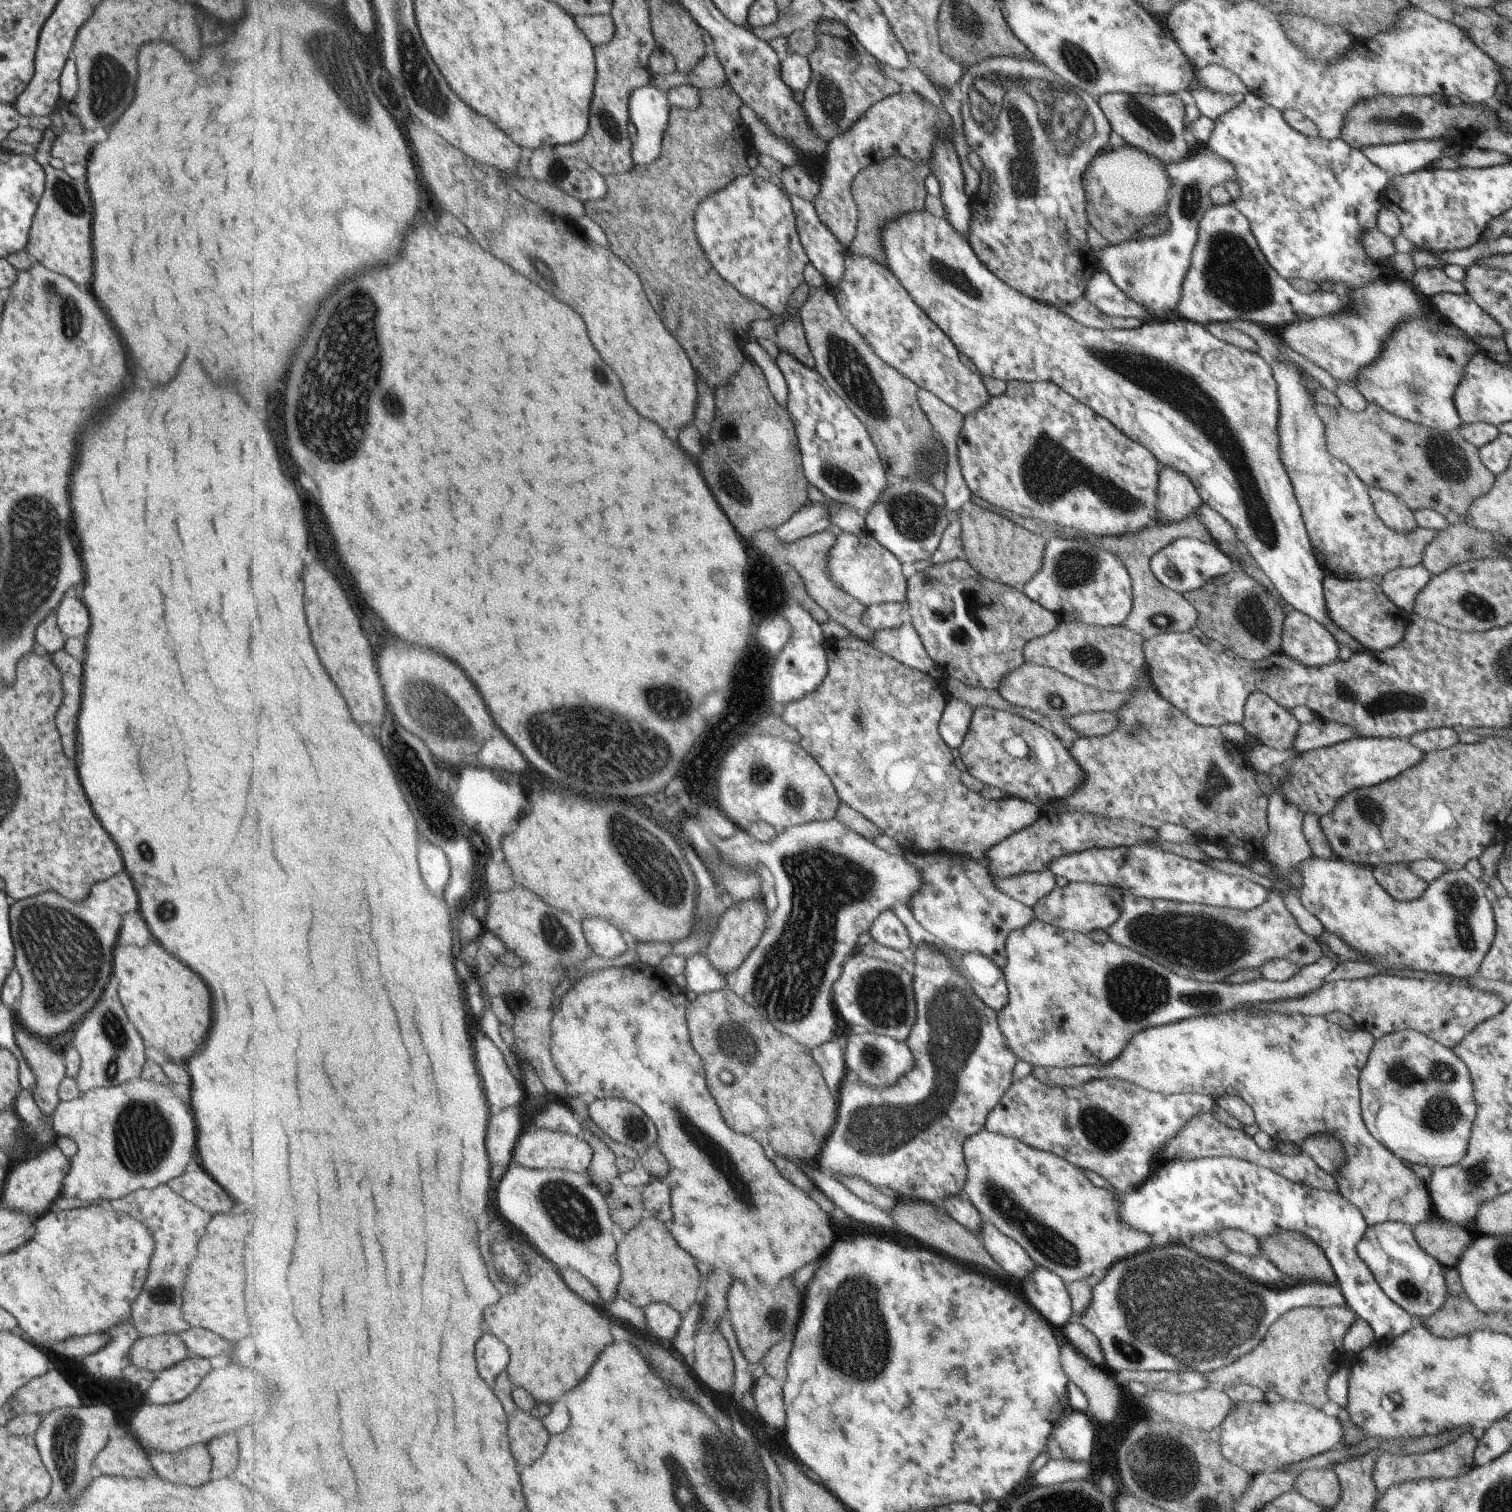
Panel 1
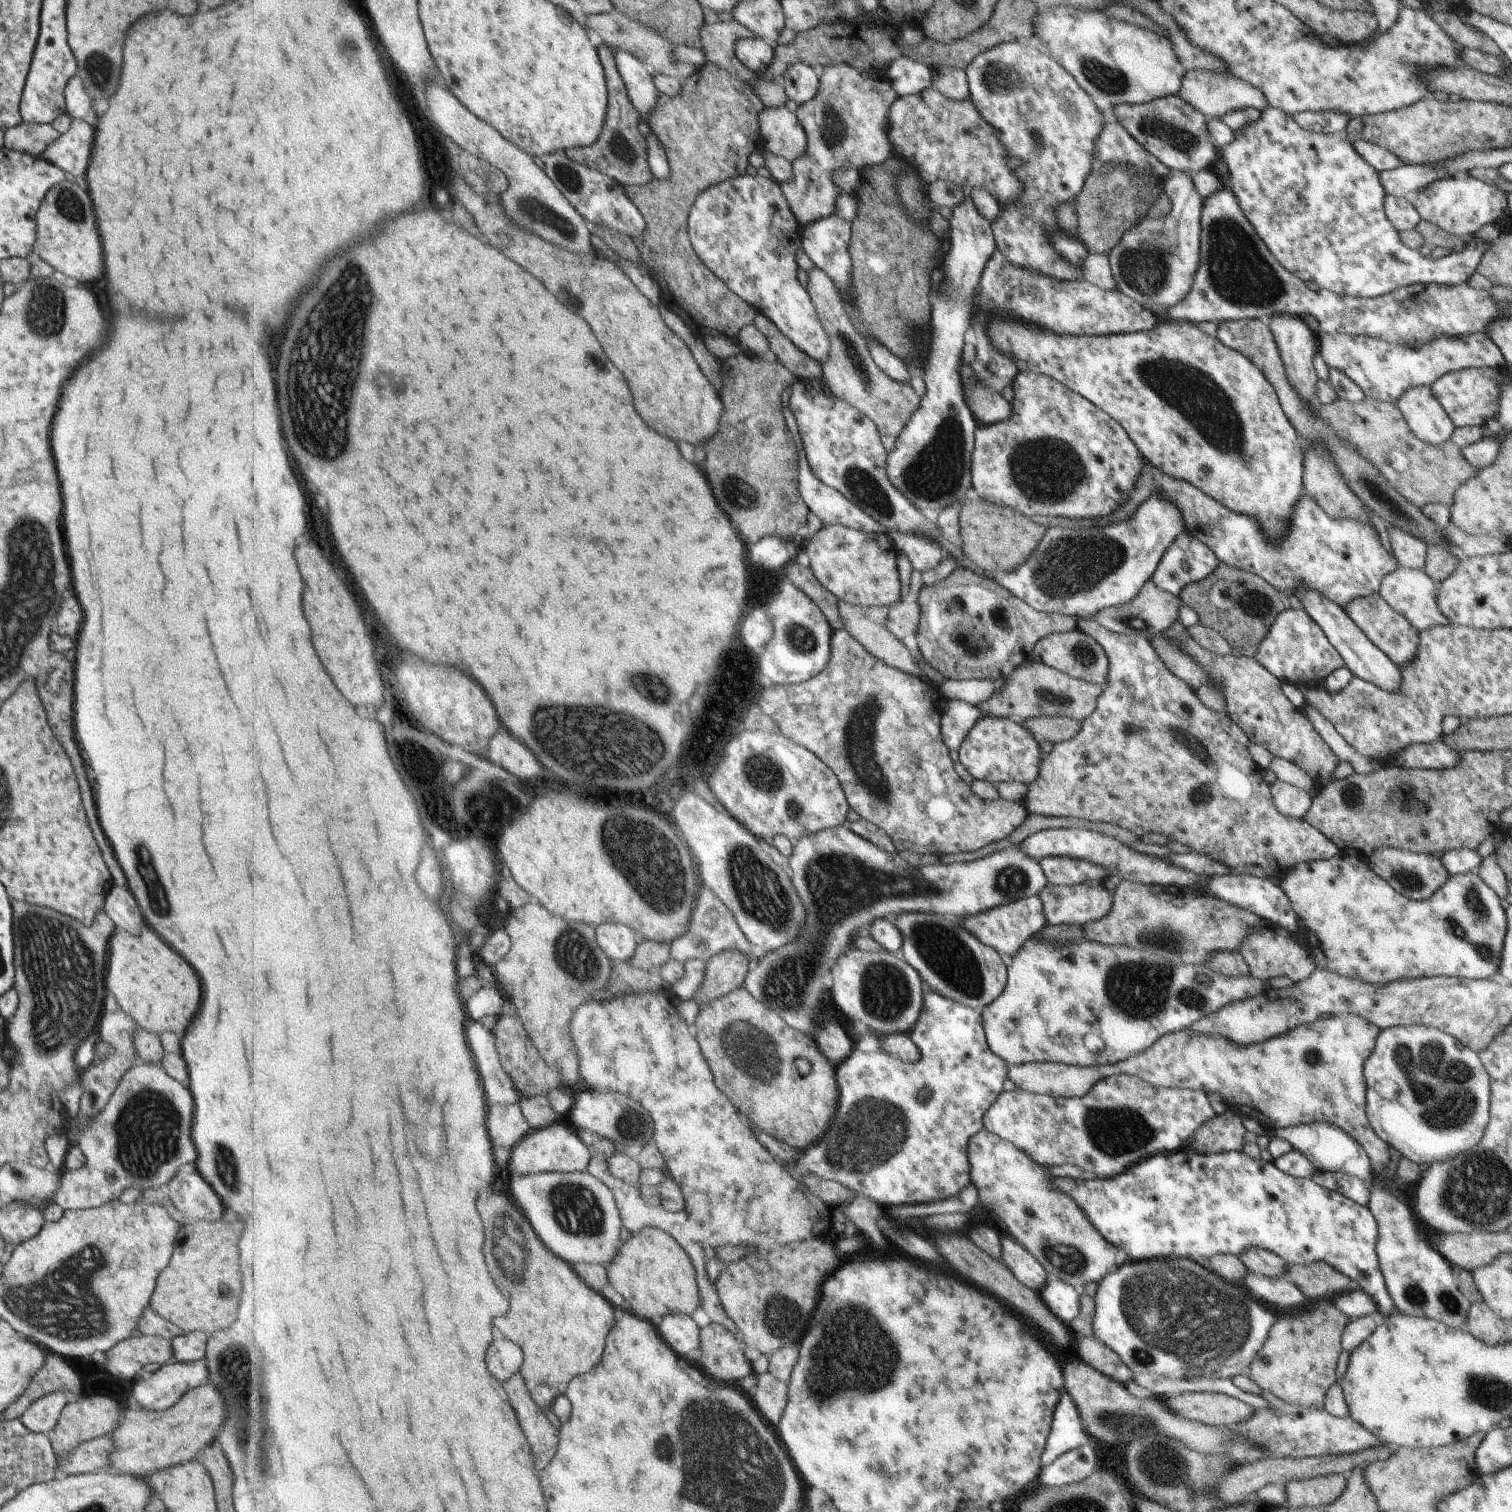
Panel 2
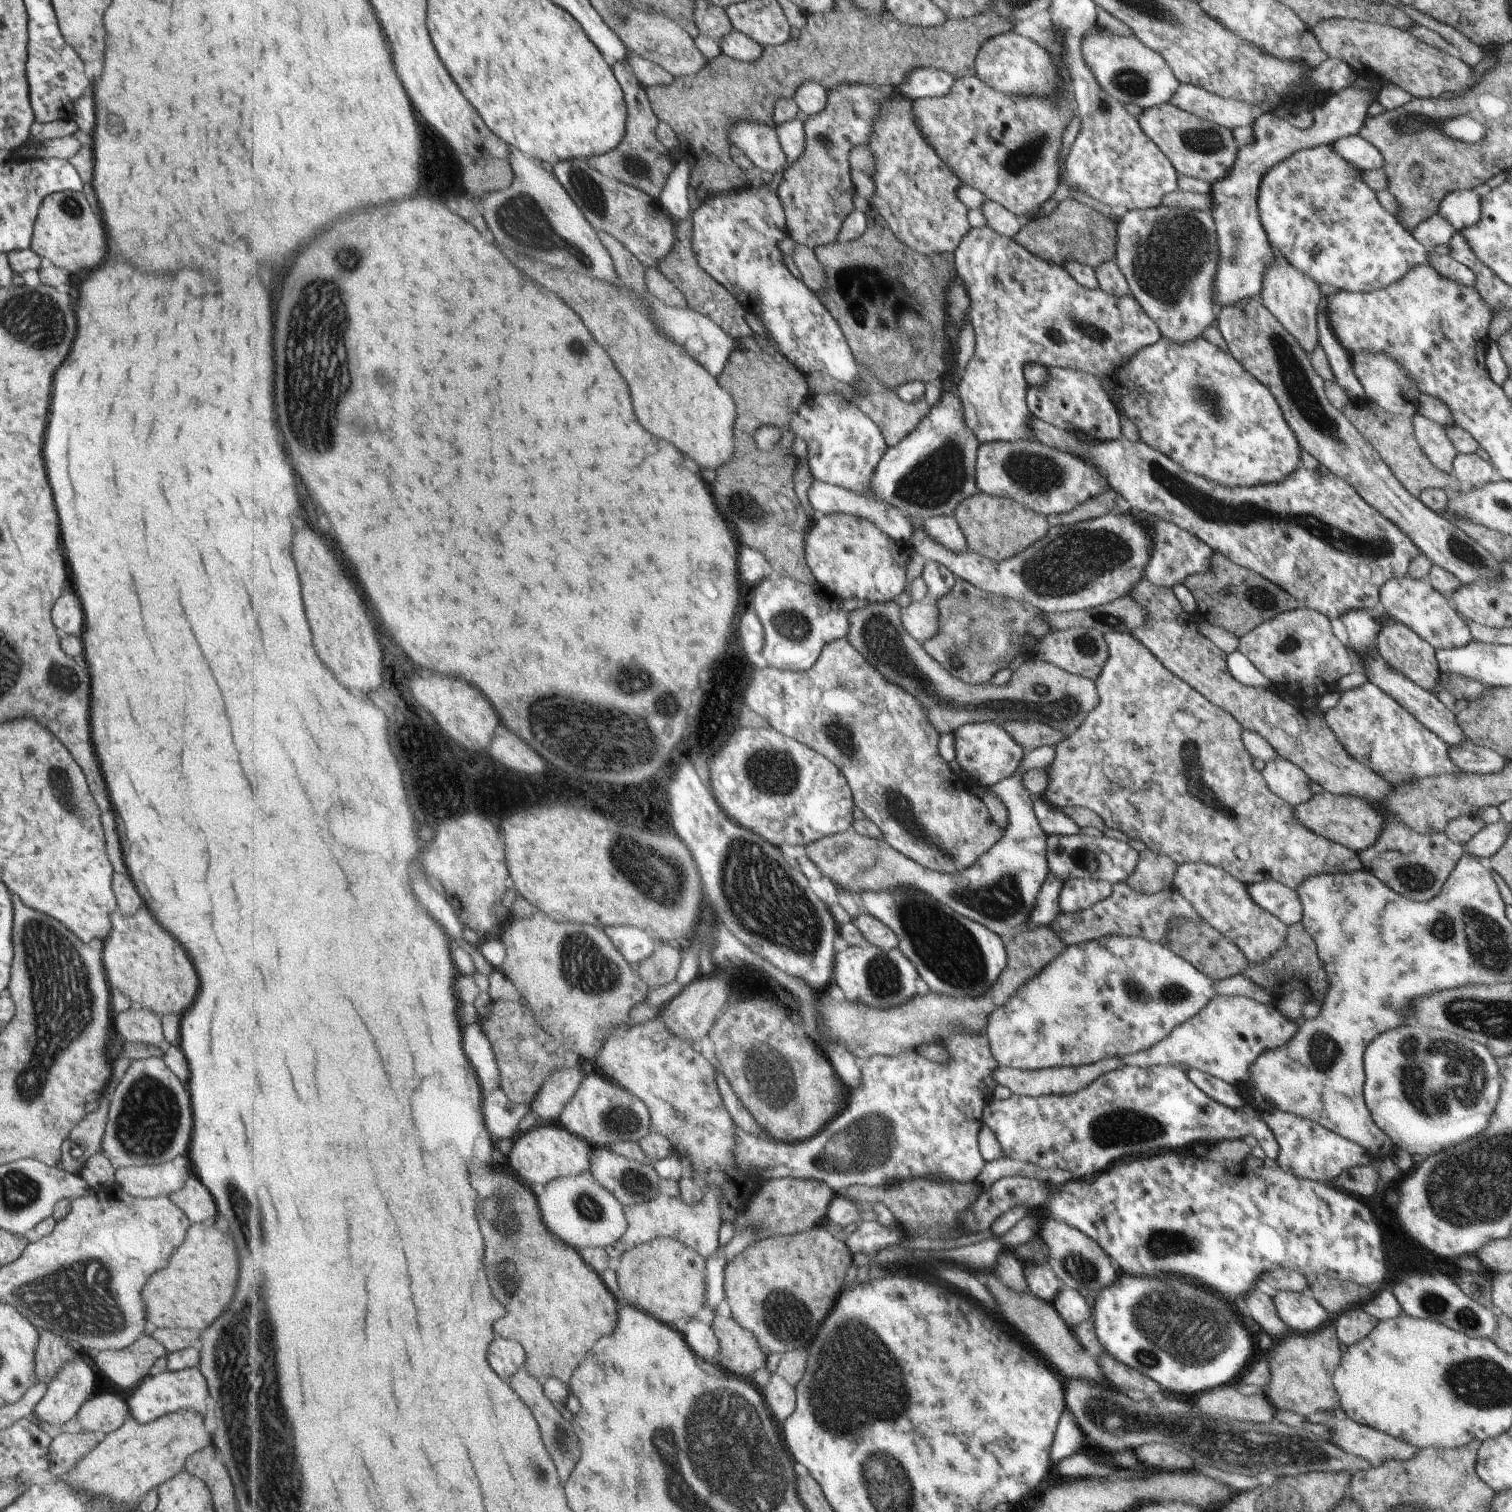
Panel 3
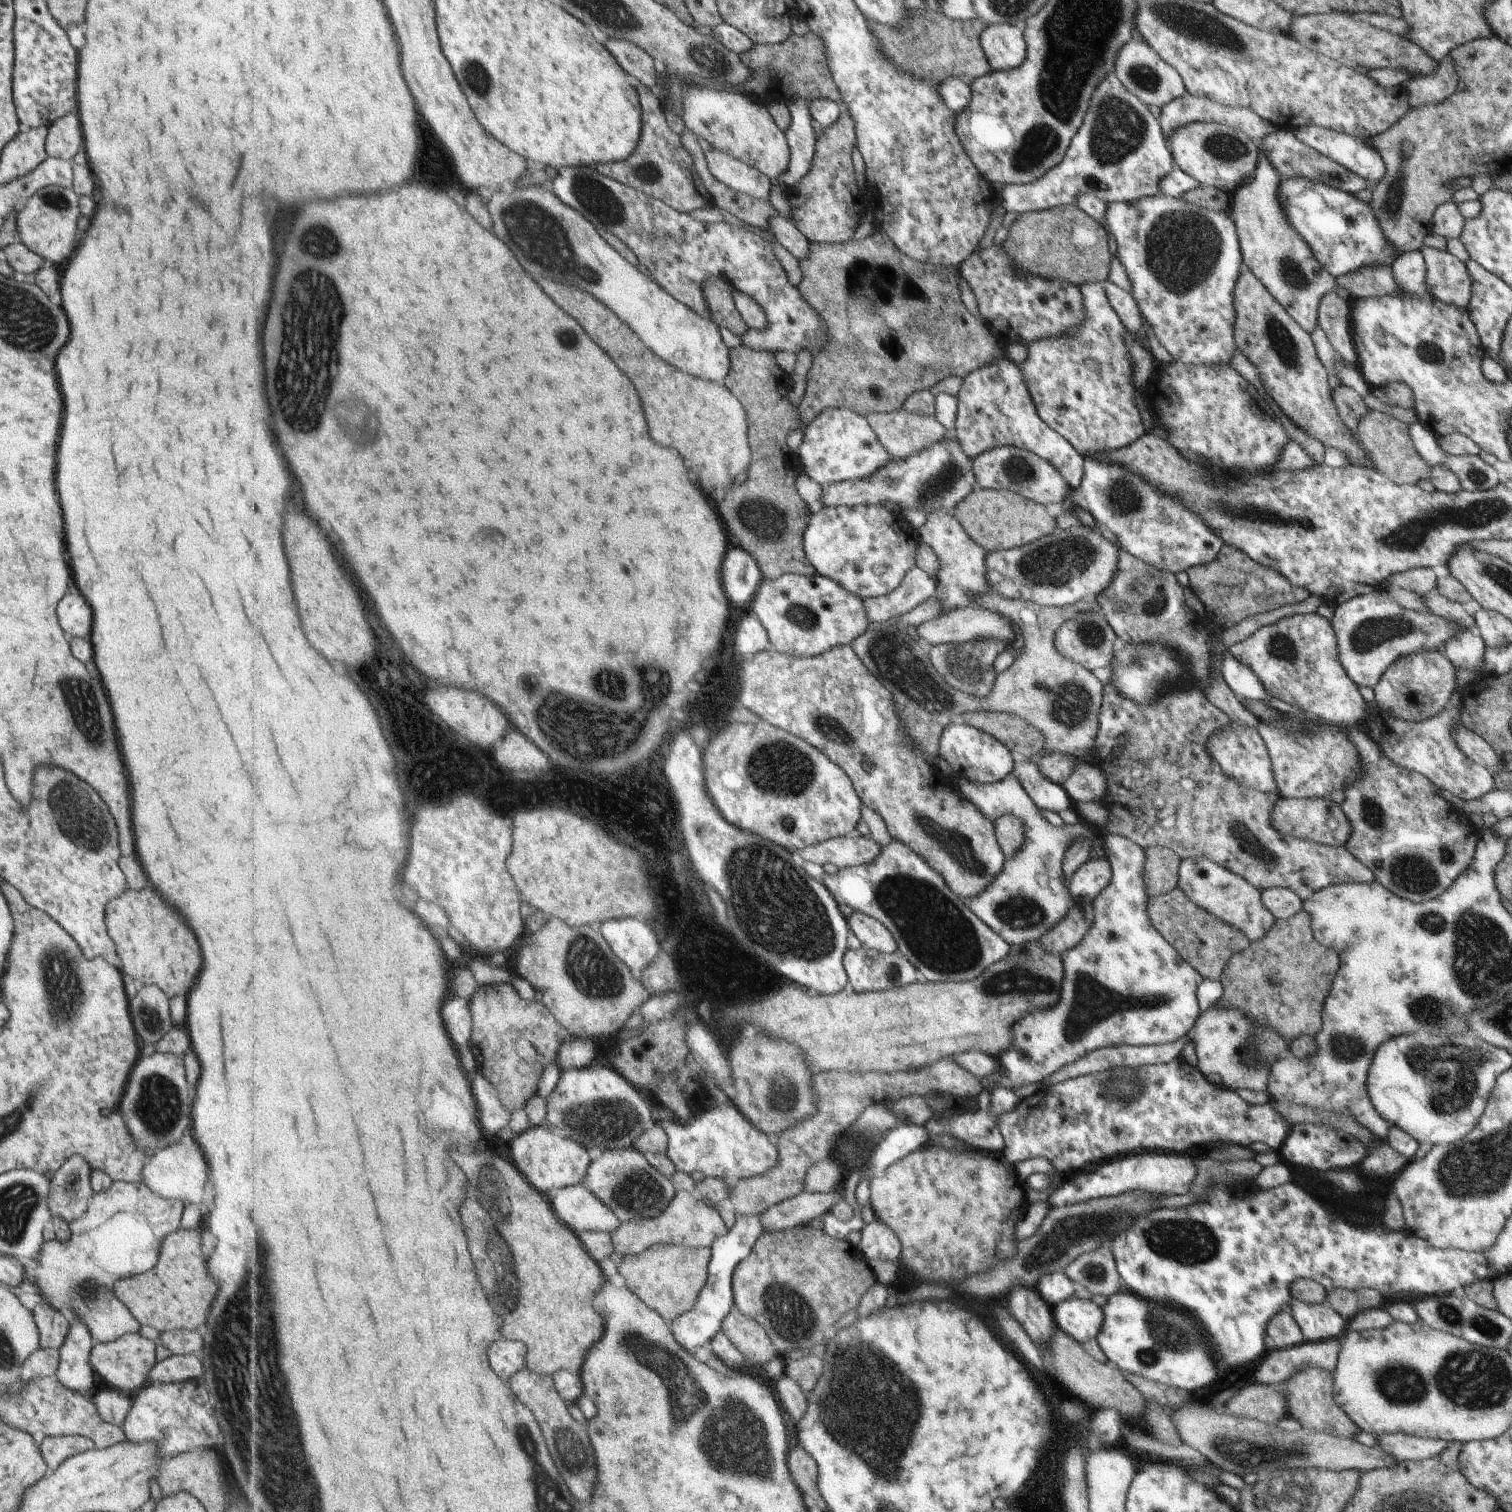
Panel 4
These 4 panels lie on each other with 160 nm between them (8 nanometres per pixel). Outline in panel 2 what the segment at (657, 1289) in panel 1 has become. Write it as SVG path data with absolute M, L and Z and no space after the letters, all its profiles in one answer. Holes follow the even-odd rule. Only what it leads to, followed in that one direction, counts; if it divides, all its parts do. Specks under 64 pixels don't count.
M649 1227L624 1238L616 1260L608 1266L608 1278L610 1285L630 1304L631 1312L658 1325L669 1313L691 1315L702 1304L698 1272L693 1265L682 1242L666 1230Z

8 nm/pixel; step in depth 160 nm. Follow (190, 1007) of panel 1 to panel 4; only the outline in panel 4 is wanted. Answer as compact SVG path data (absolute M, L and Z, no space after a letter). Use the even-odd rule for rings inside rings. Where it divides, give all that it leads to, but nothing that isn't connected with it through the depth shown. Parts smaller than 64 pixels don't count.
M143 888L137 894L129 894L129 890L125 890L119 898L113 898L113 902L109 902L109 906L105 906L105 928L109 938L115 944L115 952L119 956L121 962L121 972L135 978L135 980L151 980L151 982L143 982L143 984L155 984L159 986L161 992L165 992L167 998L185 994L189 990L189 986L193 984L193 978L197 976L199 968L201 968L201 954L197 948L197 942L193 938L193 934L187 930L185 922L179 918L179 914L175 910L169 910L169 906L165 906L165 902L161 902L161 898L157 896L157 892L153 888Z

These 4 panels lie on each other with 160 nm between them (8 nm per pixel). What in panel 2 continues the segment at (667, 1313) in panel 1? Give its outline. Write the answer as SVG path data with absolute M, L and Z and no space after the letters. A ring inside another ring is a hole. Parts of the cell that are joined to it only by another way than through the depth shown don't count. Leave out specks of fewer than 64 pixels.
M669 1313L657 1325L658 1332L673 1350L687 1358L689 1352L700 1350L701 1329L690 1315L683 1313Z

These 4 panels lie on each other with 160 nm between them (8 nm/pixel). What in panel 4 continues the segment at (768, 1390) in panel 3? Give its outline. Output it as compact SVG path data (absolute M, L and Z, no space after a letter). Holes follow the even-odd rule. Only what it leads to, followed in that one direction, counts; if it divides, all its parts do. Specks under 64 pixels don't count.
M785 1374L777 1380L774 1388L777 1389L778 1397L781 1399L781 1406L784 1406L786 1412L798 1423L806 1415L810 1395L798 1382Z

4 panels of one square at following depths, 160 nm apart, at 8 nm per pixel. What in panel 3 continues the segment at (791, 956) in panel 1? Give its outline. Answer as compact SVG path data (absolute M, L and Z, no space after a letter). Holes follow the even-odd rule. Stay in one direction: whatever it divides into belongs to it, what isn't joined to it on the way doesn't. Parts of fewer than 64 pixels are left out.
M1038 746L1029 751L1029 758L1021 760L1021 770L1018 770L1017 775L1003 779L990 787L983 788L976 785L975 788L975 783L973 786L971 785L971 789L978 794L979 798L983 791L991 791L994 795L997 795L999 800L1002 800L1003 806L1006 808L1007 822L1000 840L983 856L976 858L976 861L970 867L956 870L951 874L932 871L913 862L912 858L893 848L886 840L862 836L852 828L849 831L819 839L815 841L815 844L809 844L807 846L809 858L823 870L825 876L831 876L831 880L835 884L849 890L852 896L862 895L865 891L875 891L876 893L885 893L886 891L893 893L898 889L918 891L942 905L948 906L951 910L957 911L957 914L981 926L988 927L990 931L993 931L993 934L1012 935L1017 928L1022 929L1027 926L1028 914L1032 911L1037 891L1048 873L1047 862L1045 861L1045 839L1047 836L1040 828L1032 797L1025 790L1024 783L1020 781L1020 776L1029 769L1045 769L1051 764L1053 758L1054 746Z

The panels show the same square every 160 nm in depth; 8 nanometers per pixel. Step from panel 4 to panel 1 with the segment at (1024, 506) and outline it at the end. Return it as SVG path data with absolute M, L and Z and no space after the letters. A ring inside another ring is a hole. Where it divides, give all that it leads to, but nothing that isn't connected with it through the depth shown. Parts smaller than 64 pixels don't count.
M967 505L957 513L960 522L960 537L963 542L962 552L966 561L977 570L978 574L990 581L1004 582L1013 589L1025 585L1044 564L1045 545L1048 531L1034 533L1025 526L1017 525L1003 516Z

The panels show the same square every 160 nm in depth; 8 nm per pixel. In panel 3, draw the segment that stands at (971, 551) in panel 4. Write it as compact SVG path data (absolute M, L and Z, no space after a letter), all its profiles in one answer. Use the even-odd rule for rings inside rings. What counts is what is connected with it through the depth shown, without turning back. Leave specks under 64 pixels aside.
M954 514L933 517L921 524L927 536L930 536L936 543L942 544L947 550L956 553L967 550L967 539L956 522Z

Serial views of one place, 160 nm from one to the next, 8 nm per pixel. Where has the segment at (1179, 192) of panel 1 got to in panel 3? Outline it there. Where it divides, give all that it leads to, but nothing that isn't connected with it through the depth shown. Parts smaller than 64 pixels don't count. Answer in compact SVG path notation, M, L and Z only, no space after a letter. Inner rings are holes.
M1158 205L1126 211L1117 223L1116 265L1128 286L1129 296L1140 303L1149 318L1157 323L1161 335L1184 343L1200 334L1213 320L1212 284L1216 278L1216 231L1209 210L1180 209Z

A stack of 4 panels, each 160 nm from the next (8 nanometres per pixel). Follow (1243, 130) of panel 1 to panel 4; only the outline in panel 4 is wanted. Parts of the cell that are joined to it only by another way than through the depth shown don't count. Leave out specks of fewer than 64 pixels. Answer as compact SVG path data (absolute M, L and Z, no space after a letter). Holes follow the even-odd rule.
M1280 176L1276 193L1290 227L1306 242L1319 266L1333 278L1353 273L1361 266L1391 266L1399 258L1398 248L1382 234L1373 210L1354 193L1321 181L1289 176Z

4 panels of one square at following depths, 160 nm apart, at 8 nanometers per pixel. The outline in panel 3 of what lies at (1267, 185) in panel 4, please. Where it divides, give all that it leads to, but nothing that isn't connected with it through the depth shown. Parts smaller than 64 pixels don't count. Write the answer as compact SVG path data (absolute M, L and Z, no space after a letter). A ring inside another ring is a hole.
M1274 256L1275 265L1271 265L1264 271L1262 277L1262 290L1259 301L1276 317L1285 327L1285 330L1296 339L1304 350L1309 354L1317 346L1317 333L1315 328L1315 314L1319 304L1319 290L1317 283L1312 278L1305 278L1301 271L1295 270L1292 265L1282 257Z

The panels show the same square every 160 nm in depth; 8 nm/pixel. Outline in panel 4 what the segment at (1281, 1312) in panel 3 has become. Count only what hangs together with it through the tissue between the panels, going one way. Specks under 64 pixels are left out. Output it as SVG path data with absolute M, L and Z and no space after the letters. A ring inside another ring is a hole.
M1293 1300L1288 1312L1301 1331L1303 1342L1337 1339L1345 1333L1346 1321L1325 1300L1317 1304Z

